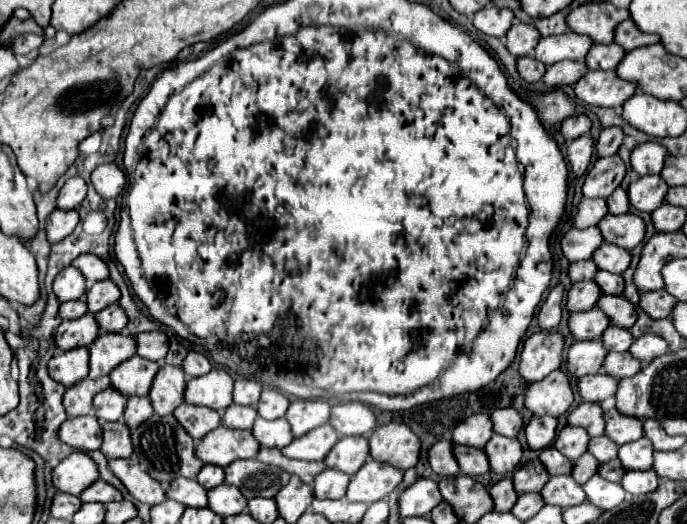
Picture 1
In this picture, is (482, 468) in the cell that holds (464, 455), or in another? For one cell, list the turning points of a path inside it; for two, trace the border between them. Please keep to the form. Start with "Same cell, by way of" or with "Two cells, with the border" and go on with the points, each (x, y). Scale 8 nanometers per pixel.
Same cell, by way of (471, 466)

